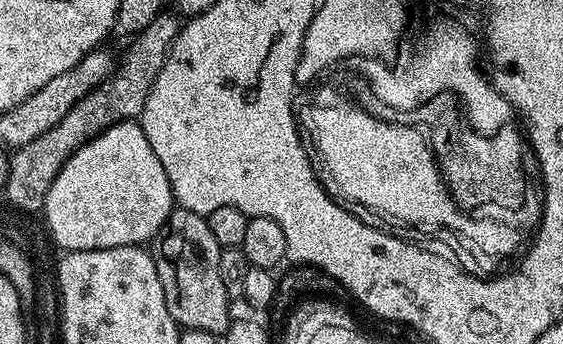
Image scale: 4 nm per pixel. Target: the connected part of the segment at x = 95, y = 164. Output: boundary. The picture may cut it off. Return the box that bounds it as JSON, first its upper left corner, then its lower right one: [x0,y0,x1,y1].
[43,121,175,251]

